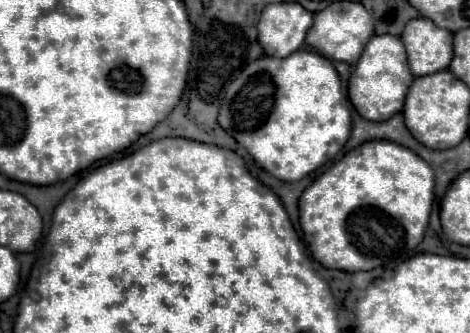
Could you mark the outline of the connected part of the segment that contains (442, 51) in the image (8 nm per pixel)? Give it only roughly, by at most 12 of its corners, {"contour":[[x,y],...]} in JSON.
{"contour":[[409,20],[401,40],[411,72],[427,76],[451,62],[449,30]]}

